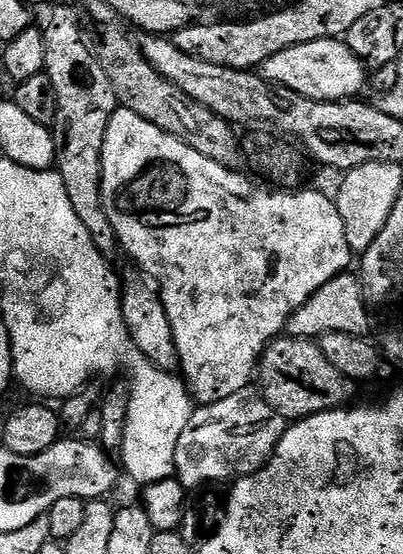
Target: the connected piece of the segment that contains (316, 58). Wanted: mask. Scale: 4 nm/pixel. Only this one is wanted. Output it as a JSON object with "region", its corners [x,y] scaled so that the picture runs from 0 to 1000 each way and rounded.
{"region":[[[804,70],[801,74],[762,74],[762,81],[722,81],[722,88],[702,88],[702,96],[682,96],[682,103],[663,103],[643,125],[648,141],[677,152],[680,159],[710,157],[752,175],[772,175],[782,182],[841,186],[876,182],[896,162],[911,157],[911,123],[881,96],[846,70]]]}

